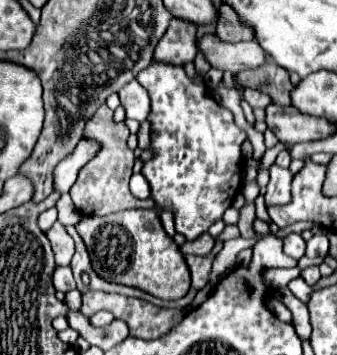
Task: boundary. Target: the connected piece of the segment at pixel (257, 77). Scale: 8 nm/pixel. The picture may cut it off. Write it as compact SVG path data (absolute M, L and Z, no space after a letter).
M266 63L250 71L240 71L236 73L236 81L242 87L260 89L262 93L268 93L268 97L272 97L272 103L276 105L290 105L288 93L292 89L292 83L288 79L288 71L276 63Z

